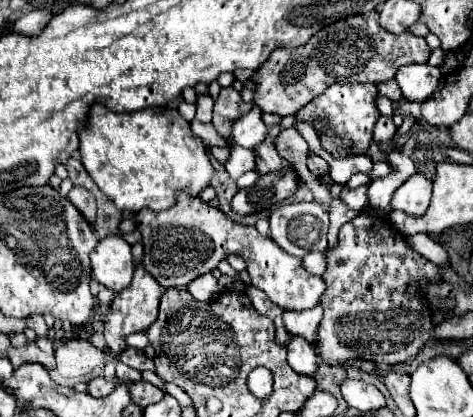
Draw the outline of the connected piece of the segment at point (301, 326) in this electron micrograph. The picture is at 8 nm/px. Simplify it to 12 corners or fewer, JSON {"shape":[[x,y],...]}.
{"shape":[[322,306],[284,310],[284,326],[314,342]]}

